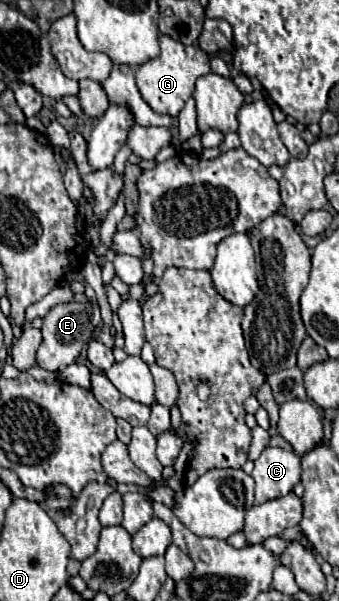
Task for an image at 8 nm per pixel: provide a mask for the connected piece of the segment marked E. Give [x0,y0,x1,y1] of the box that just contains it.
[36,303,100,373]

